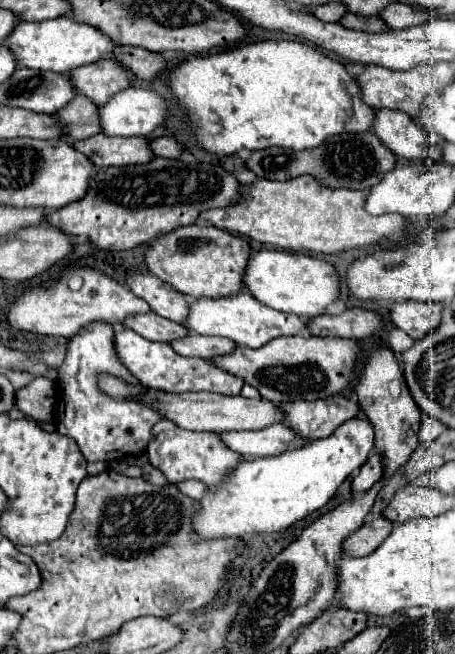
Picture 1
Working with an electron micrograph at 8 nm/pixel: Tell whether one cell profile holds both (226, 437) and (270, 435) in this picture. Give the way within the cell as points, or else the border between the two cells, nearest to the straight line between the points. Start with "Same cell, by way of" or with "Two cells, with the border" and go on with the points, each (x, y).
Same cell, by way of (258, 437)

